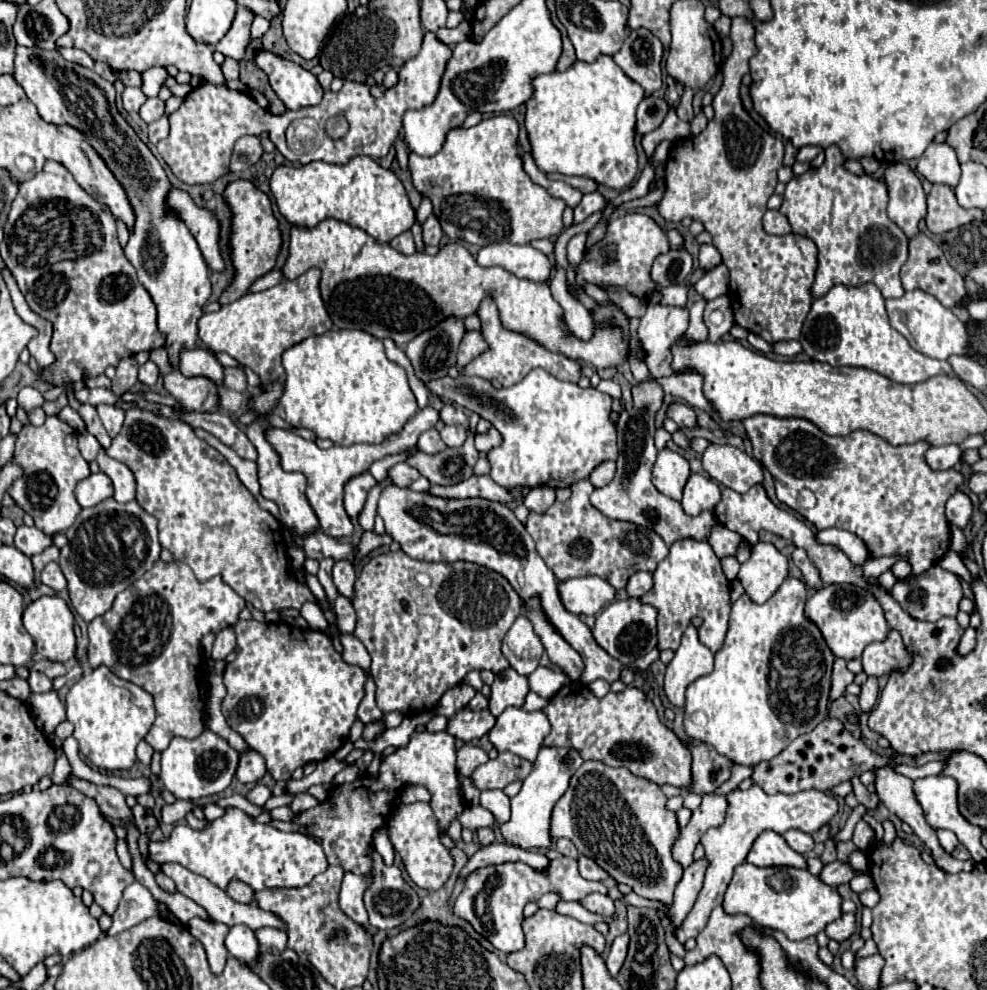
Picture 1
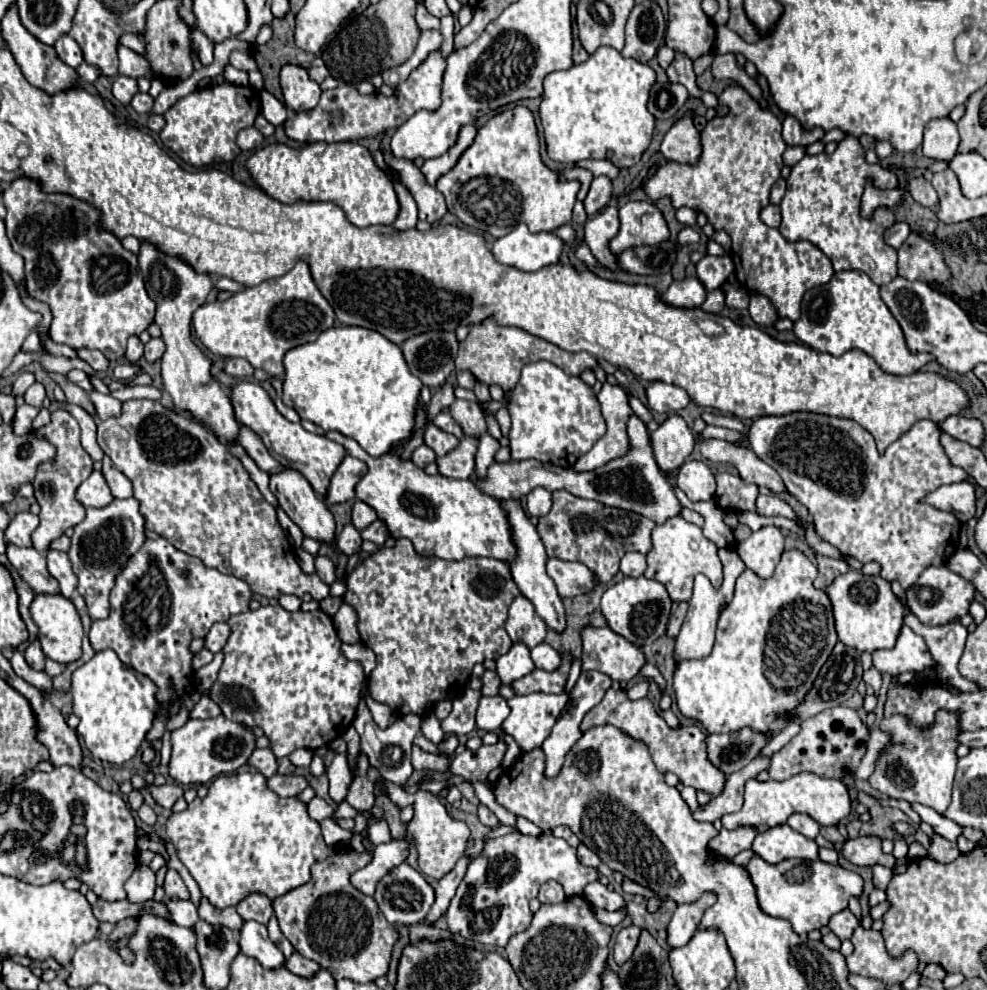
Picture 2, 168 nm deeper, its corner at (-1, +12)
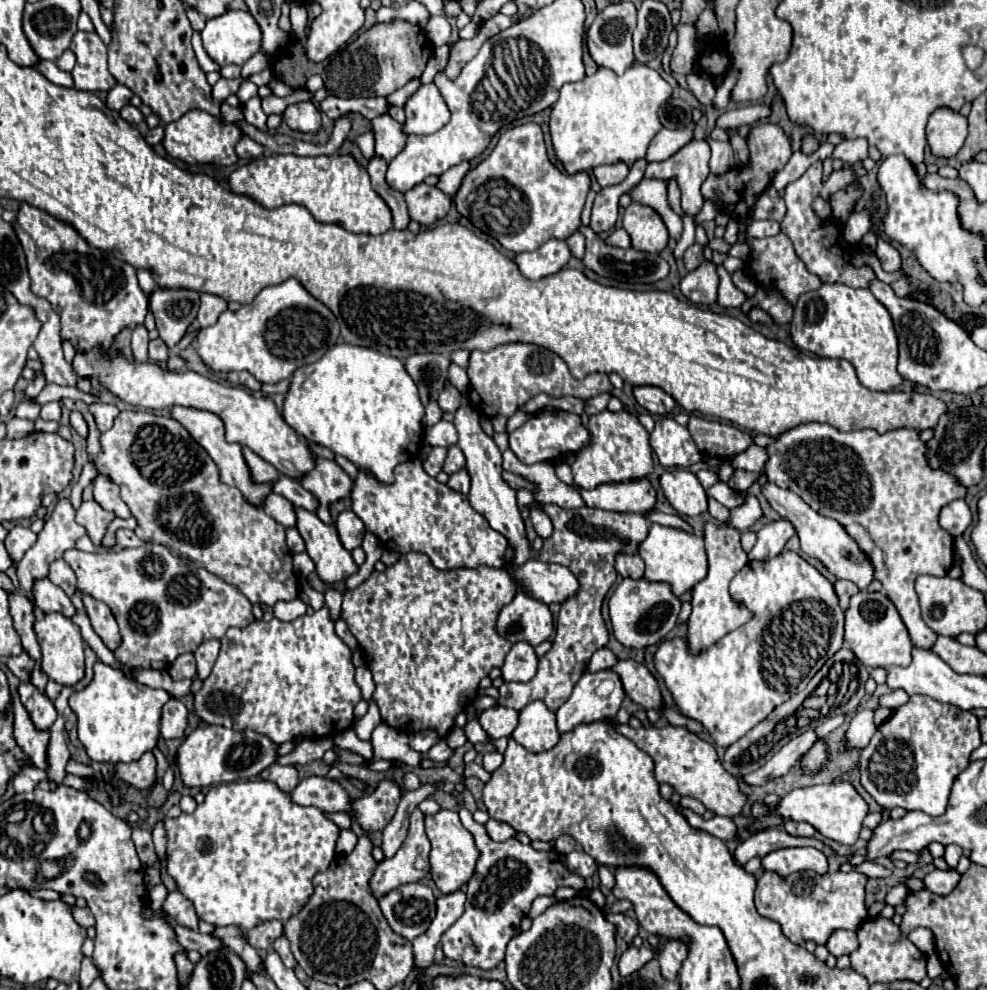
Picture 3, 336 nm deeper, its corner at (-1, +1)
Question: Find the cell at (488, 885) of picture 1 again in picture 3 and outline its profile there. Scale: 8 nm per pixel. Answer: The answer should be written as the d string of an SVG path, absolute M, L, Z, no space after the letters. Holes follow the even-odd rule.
M460 809L460 821L474 835L480 857L474 875L468 881L464 913L442 935L440 943L448 959L480 969L492 969L504 959L508 941L520 935L520 921L530 913L532 901L538 895L554 895L560 887L572 887L574 891L580 891L586 881L580 875L574 875L566 867L566 857L554 849L536 851L530 845L522 845L518 839L496 843L486 835L484 825L478 825L472 819L472 813L466 809Z

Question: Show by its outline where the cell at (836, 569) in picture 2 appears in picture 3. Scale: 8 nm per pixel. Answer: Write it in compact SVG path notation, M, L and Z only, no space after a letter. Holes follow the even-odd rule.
M838 579L838 581L834 583L834 591L836 591L836 595L838 595L840 607L842 607L842 609L846 609L846 607L848 607L848 601L850 601L850 595L858 593L858 587L856 587L854 583L850 583L850 581Z

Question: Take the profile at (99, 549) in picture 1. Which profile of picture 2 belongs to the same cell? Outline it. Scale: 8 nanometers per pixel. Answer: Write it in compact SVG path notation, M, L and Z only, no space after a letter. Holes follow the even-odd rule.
M112 500L104 508L88 508L84 522L74 528L72 546L68 550L72 570L78 576L78 592L84 596L90 618L100 620L110 614L108 594L116 576L124 568L130 556L134 556L144 544L144 516L138 510L138 500Z

